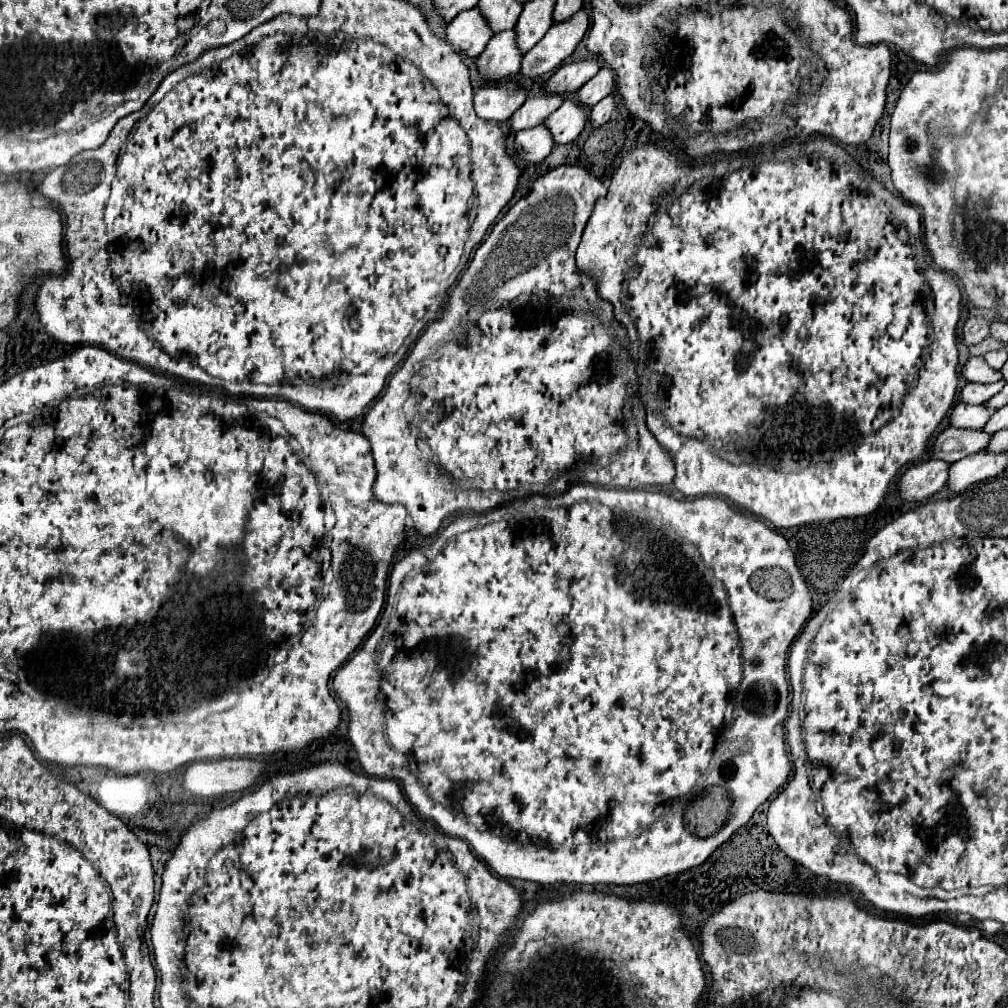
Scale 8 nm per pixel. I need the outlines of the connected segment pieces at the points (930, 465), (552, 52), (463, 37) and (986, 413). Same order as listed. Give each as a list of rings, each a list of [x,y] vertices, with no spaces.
[[[936,458],[916,464],[908,468],[906,474],[900,478],[898,492],[904,500],[910,500],[910,502],[928,500],[932,494],[936,494],[946,486],[948,470],[950,470],[950,464]]]
[[[582,8],[572,16],[572,20],[564,20],[560,24],[552,24],[544,38],[524,54],[520,72],[524,76],[540,76],[548,74],[556,66],[560,66],[578,46],[582,36],[588,30],[588,10]]]
[[[470,8],[460,12],[446,26],[446,36],[458,52],[462,50],[468,56],[480,56],[494,34],[492,28],[488,28],[488,20],[484,20],[480,8]]]
[[[958,402],[954,406],[954,412],[950,416],[950,422],[952,426],[958,426],[958,428],[982,428],[990,416],[992,416],[994,410],[986,408],[984,404],[964,404],[964,402]]]

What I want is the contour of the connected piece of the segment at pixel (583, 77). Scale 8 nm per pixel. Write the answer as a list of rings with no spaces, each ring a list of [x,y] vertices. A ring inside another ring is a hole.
[[[596,58],[574,60],[572,64],[560,66],[546,84],[548,92],[564,92],[574,94],[574,90],[582,88],[596,72],[600,70],[600,62]]]

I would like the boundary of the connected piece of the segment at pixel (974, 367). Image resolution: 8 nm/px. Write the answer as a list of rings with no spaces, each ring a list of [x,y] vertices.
[[[974,356],[966,362],[966,366],[962,368],[962,374],[968,382],[980,382],[980,384],[990,384],[990,382],[998,382],[1002,380],[1000,370],[994,370],[992,366],[986,364],[986,360],[982,356]]]

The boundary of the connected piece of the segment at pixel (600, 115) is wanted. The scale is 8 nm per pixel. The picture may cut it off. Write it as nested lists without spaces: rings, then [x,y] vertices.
[[[610,94],[610,96],[602,98],[602,100],[592,108],[592,112],[590,112],[590,124],[592,124],[594,128],[606,124],[606,122],[610,120],[610,116],[612,116],[614,110],[616,110],[616,94]]]

